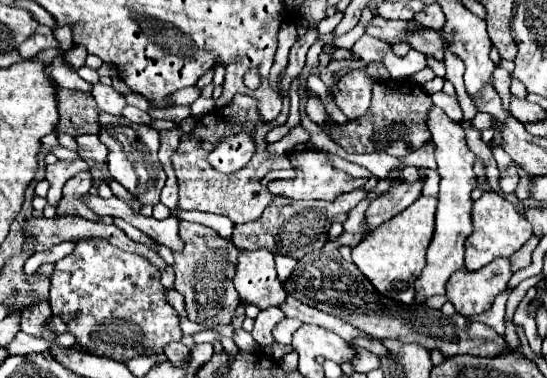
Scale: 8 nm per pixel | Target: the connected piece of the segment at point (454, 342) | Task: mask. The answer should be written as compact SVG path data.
M349 217L345 221L345 233L341 233L337 239L327 241L321 249L315 249L307 253L301 261L297 261L291 277L285 283L285 291L293 295L297 301L311 305L323 313L341 317L343 321L351 323L353 327L377 337L377 339L397 339L407 343L423 345L427 351L441 351L445 357L453 355L479 355L479 357L495 357L495 353L507 353L511 349L501 335L495 333L495 329L483 325L483 323L471 323L471 327L465 331L467 319L461 315L445 317L441 311L429 309L425 305L403 305L399 301L391 301L389 297L383 297L371 281L359 273L355 263L343 261L339 255L339 247L345 243L351 243L351 233L357 231L359 221L353 221Z

